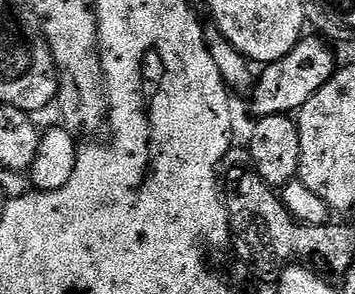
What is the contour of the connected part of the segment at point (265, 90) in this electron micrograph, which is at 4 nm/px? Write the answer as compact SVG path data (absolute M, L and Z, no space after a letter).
M302 36L293 49L283 55L283 59L272 61L260 70L261 78L253 89L253 102L249 105L254 118L270 117L276 113L296 114L307 103L307 99L318 93L337 72L339 62L333 58L332 51L328 49L330 46L320 36L310 36Z

